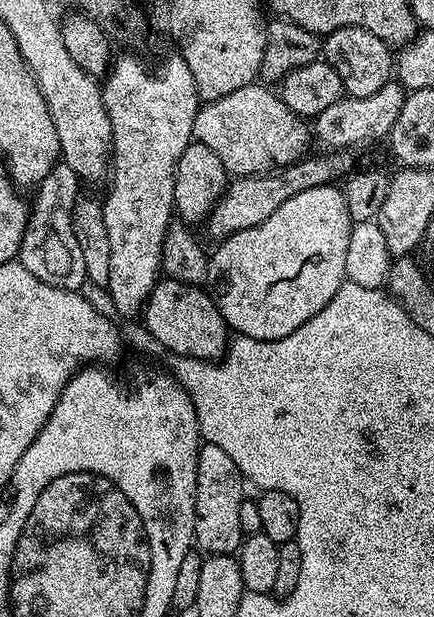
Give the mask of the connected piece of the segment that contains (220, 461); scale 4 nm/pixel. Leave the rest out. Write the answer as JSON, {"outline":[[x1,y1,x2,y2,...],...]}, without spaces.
{"outline":[[204,443,200,447,197,458,194,543,204,553,212,556,230,556,238,553,239,547,243,544,241,506,245,493,242,483,244,484,244,481,241,479,238,466,233,462,233,458,229,458,229,454,225,454,225,450,221,450,221,446]]}

